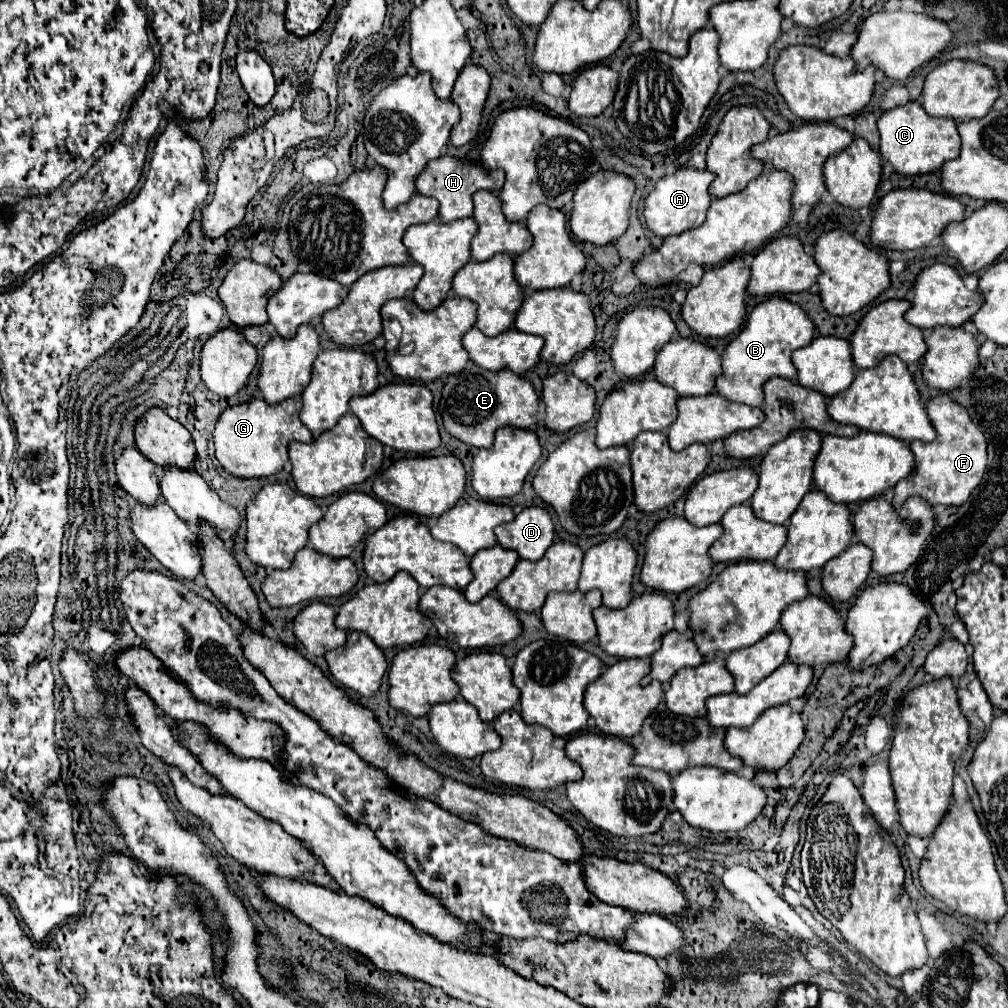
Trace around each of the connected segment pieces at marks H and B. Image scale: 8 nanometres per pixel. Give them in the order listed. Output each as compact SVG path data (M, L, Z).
M440 156L428 162L428 168L418 176L416 190L422 196L432 196L440 202L440 222L454 222L460 218L472 216L472 194L476 190L490 190L500 192L504 186L504 172L502 170L488 170L474 162L462 162L454 156Z
M770 296L768 300L756 304L742 332L726 346L722 354L722 374L716 380L718 394L746 406L762 406L764 382L772 376L794 380L796 366L792 364L792 352L808 346L814 340L814 332L816 326L808 314L786 298Z

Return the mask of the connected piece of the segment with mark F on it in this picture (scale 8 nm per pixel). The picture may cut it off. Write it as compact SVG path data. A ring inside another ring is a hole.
M936 396L928 402L926 412L938 436L932 442L920 442L920 440L910 442L910 448L916 456L916 466L908 478L900 480L894 486L894 508L900 508L902 502L910 496L922 496L936 508L964 504L986 472L988 444L980 428L972 422L966 408L950 400L948 396Z

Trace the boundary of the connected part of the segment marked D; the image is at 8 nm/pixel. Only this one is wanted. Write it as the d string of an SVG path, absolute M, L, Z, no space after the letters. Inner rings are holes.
M524 508L512 522L500 524L496 530L498 544L516 550L520 558L540 560L554 540L554 522L546 508Z

